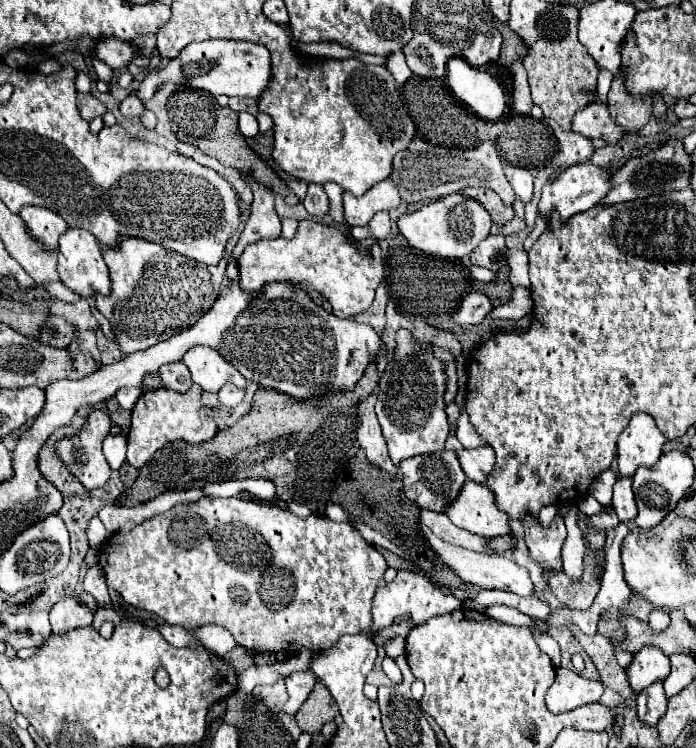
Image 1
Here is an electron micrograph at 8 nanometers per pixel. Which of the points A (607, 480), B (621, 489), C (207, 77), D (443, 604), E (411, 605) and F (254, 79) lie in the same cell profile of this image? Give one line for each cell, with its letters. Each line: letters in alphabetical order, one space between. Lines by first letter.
A
B
C F
D E

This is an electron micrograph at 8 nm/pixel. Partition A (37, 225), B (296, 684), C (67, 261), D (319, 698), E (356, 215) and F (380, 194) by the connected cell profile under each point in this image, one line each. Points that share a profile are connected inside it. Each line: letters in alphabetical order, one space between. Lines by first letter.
A
B
C
D
E F

